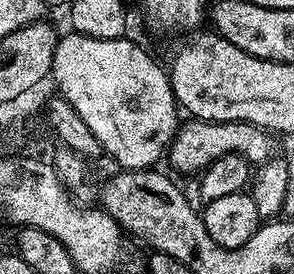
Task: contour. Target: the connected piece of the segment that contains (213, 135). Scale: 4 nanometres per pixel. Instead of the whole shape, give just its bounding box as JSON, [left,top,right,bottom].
[167,119,274,175]

